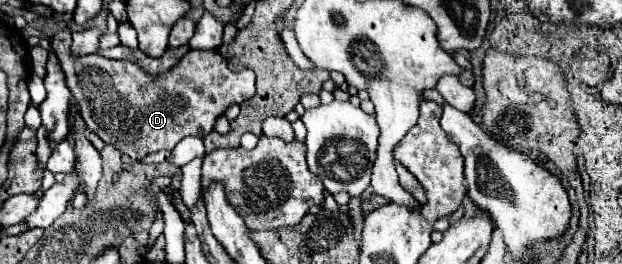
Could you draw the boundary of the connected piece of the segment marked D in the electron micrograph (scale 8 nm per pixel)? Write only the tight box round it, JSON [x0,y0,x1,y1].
[50,30,254,160]

